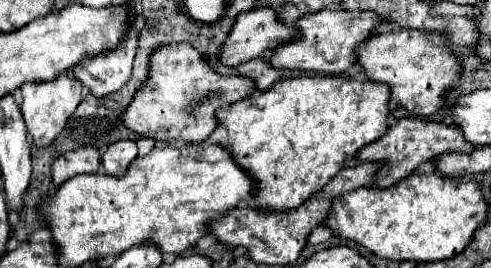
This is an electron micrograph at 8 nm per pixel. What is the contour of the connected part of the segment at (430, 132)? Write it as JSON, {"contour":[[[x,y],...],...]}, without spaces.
{"contour":[[[408,117],[408,119],[398,119],[382,139],[362,147],[356,153],[356,161],[380,161],[382,167],[378,169],[372,187],[374,189],[386,189],[392,187],[394,183],[398,183],[400,179],[408,177],[422,161],[428,161],[436,155],[442,153],[450,153],[450,151],[460,151],[460,153],[468,153],[474,147],[464,139],[462,131],[458,127],[452,125],[444,125],[444,123],[436,123],[436,121],[426,121],[420,117]]]}

